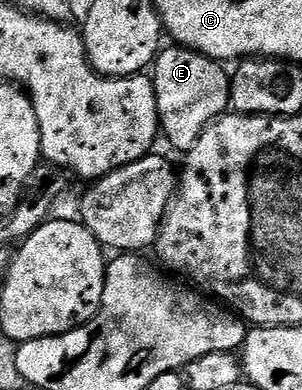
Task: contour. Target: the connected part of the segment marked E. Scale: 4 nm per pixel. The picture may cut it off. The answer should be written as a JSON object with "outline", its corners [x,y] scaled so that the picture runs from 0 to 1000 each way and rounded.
{"outline":[[[579,110],[560,113],[560,118],[560,126],[556,118],[533,123],[530,133],[517,138],[513,159],[497,177],[497,195],[523,264],[523,305],[540,349],[556,349],[556,362],[576,379],[616,387],[649,362],[652,346],[679,328],[689,310],[712,308],[758,277],[755,203],[762,187],[732,159],[682,144],[679,136],[659,136],[649,126],[616,126]]]}

